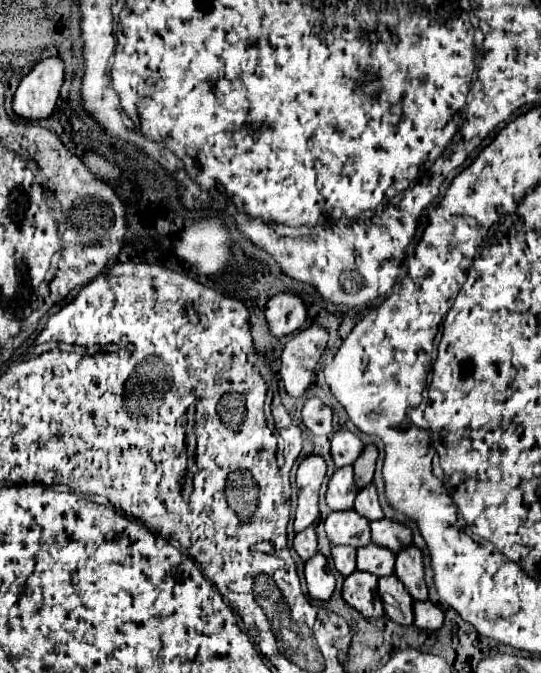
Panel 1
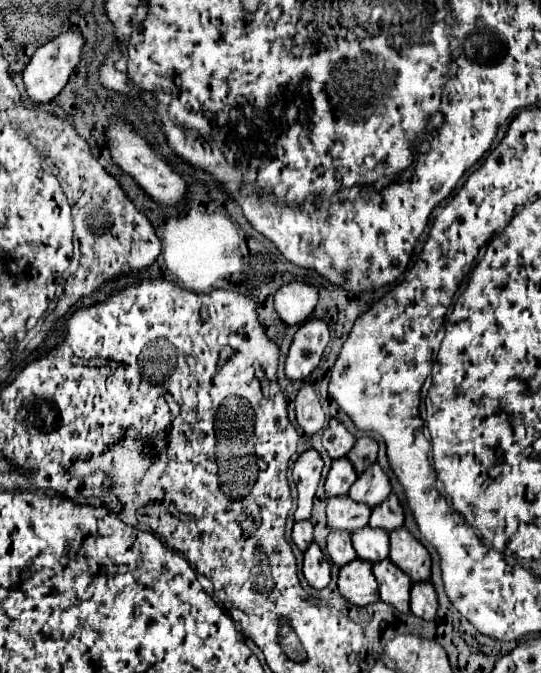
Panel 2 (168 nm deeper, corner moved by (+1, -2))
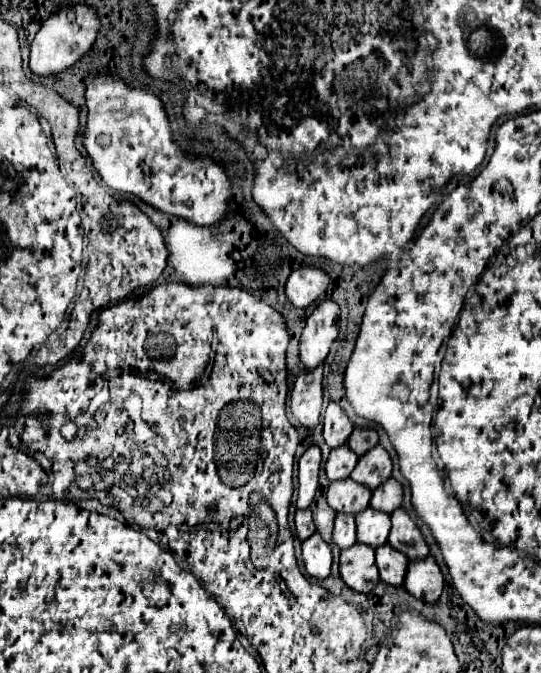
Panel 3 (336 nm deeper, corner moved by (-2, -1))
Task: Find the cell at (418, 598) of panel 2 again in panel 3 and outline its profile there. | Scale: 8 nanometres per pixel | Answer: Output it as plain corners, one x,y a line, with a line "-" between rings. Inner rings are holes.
433,557
419,559
419,563
409,563
405,589
415,599
421,599
423,603
433,605
433,603
437,603
437,599
443,591
443,585
445,585
445,581
443,581
441,569

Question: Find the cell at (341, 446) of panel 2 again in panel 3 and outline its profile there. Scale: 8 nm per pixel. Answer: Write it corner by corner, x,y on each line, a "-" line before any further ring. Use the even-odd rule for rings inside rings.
331,401
327,411
325,411
325,419
323,419
323,437
325,437
325,443
331,449
343,447
343,445
347,445
347,441
351,437
351,431
353,431
351,419
341,411
341,407
337,403

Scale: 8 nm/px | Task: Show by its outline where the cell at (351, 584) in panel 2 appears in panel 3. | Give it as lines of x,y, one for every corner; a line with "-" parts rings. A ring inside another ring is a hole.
359,543
341,553
339,571
347,587
365,595
371,593
379,583
379,571
375,567
375,551

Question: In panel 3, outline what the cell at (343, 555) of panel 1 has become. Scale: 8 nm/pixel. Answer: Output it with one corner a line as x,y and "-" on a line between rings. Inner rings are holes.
337,515
333,529
333,543
345,551
356,543
356,524
354,515

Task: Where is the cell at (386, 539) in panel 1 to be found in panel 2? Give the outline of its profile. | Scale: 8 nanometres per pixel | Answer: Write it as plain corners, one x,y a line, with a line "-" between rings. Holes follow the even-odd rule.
390,494
384,500
384,504
378,504
372,510
370,526
374,526
374,528
384,528
384,530
392,532
394,528
400,528
402,524
404,524
404,510
402,510
396,494

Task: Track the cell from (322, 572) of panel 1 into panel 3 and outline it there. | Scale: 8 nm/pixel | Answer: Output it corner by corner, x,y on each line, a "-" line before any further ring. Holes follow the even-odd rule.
319,533
311,535
303,541
303,563
311,577
323,581
329,577
331,571
331,549
321,539

